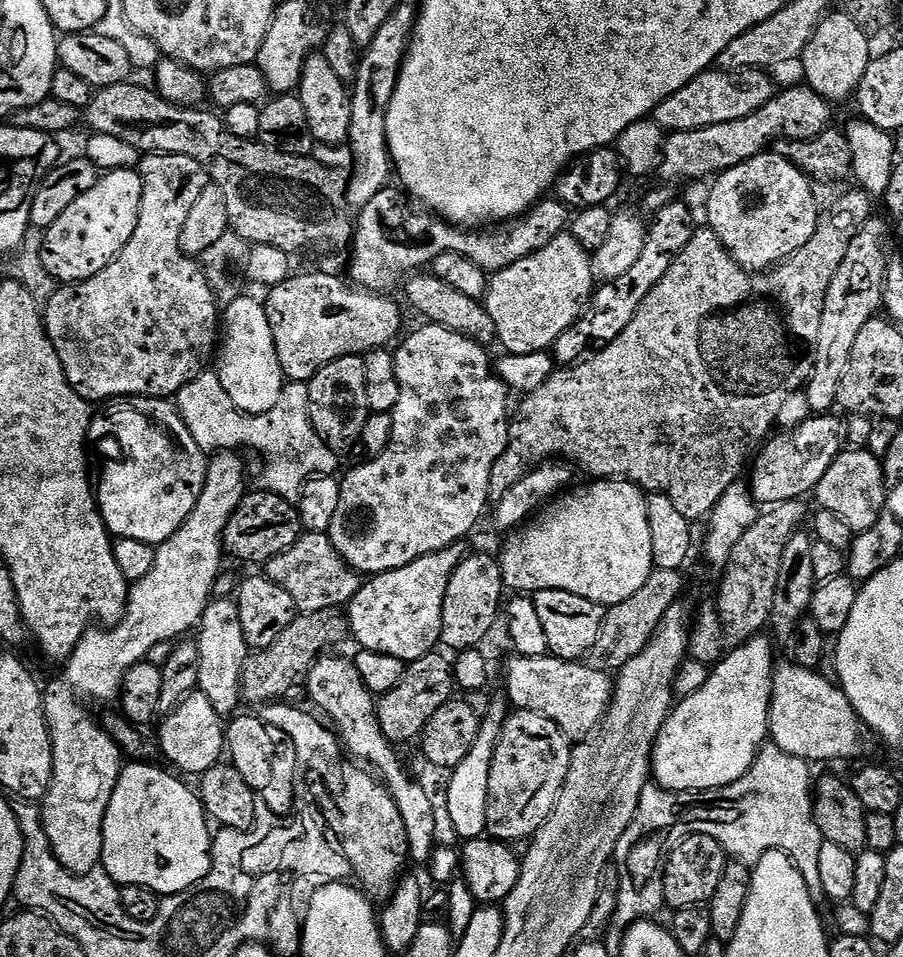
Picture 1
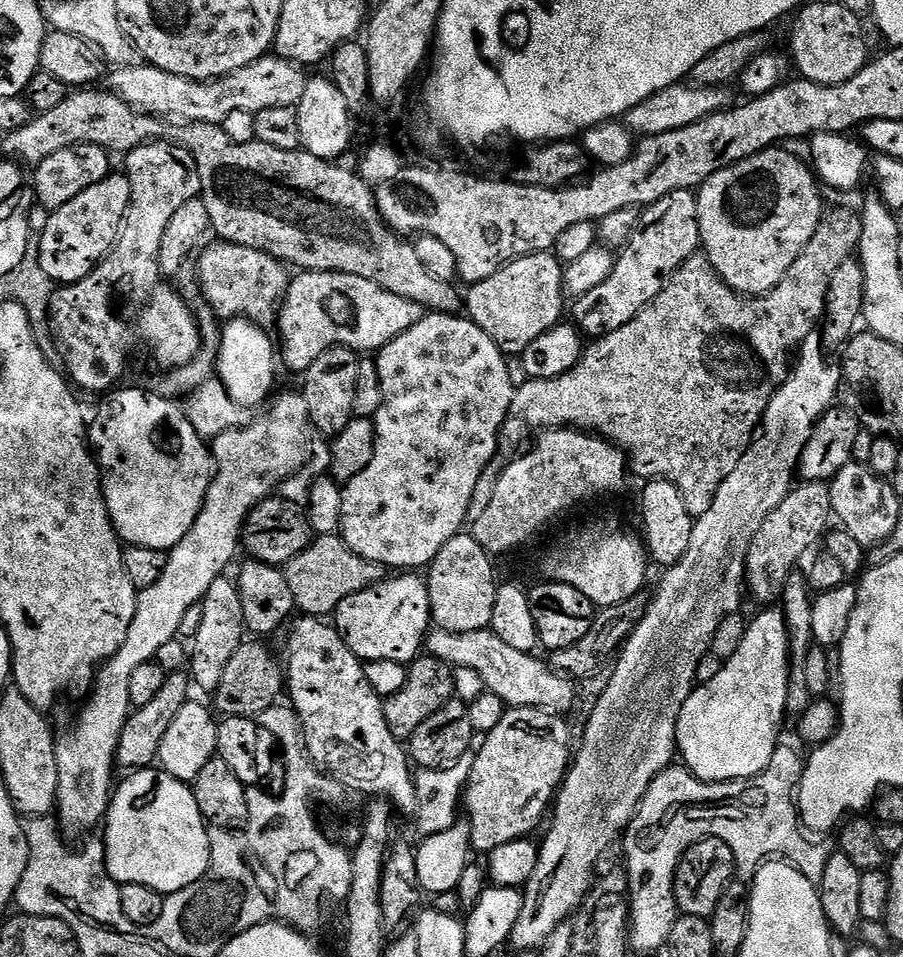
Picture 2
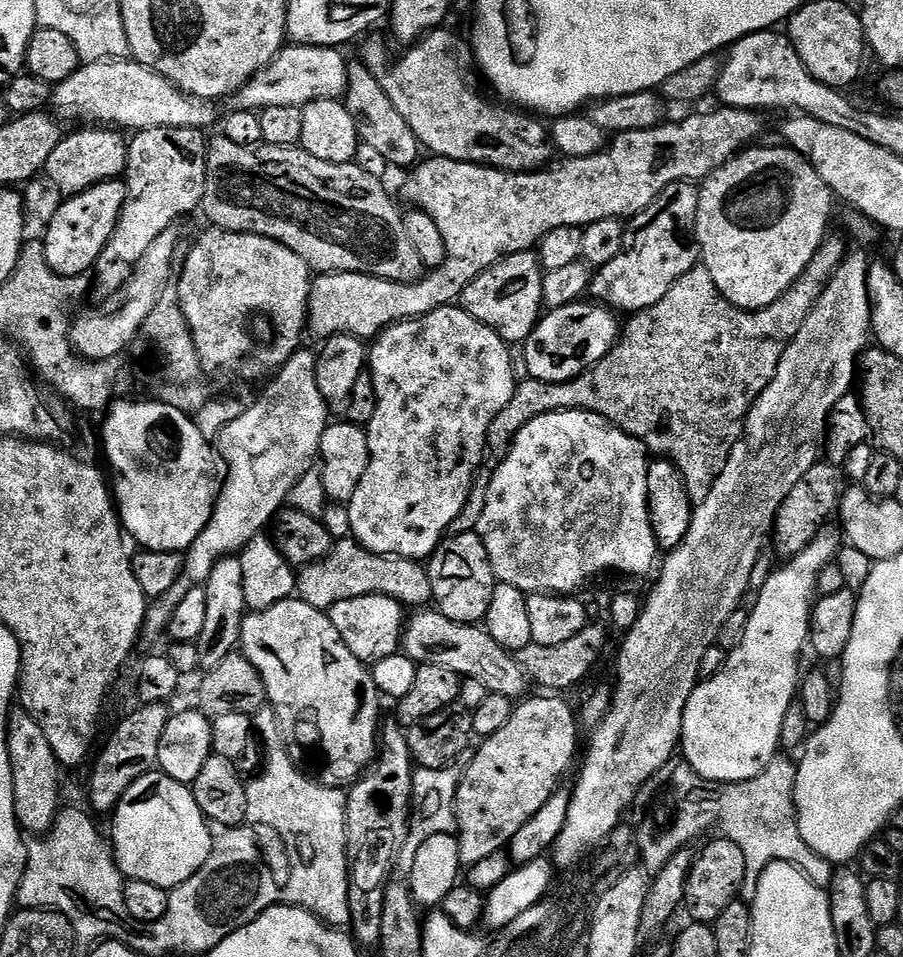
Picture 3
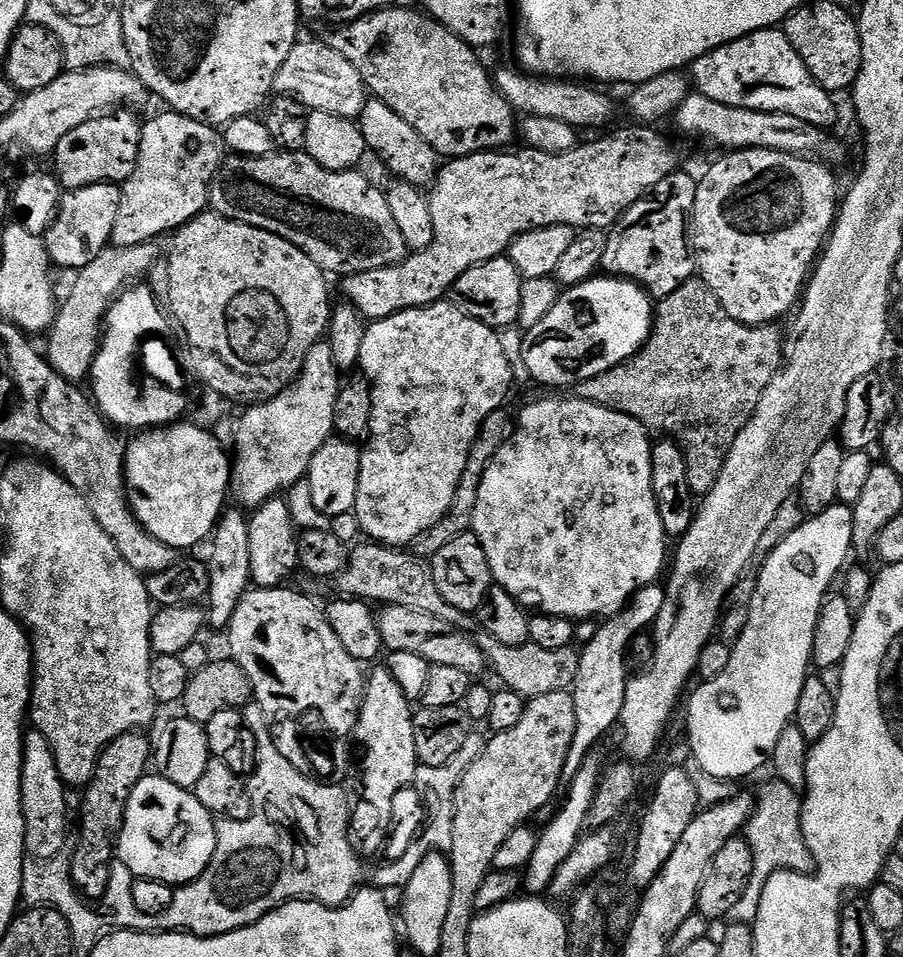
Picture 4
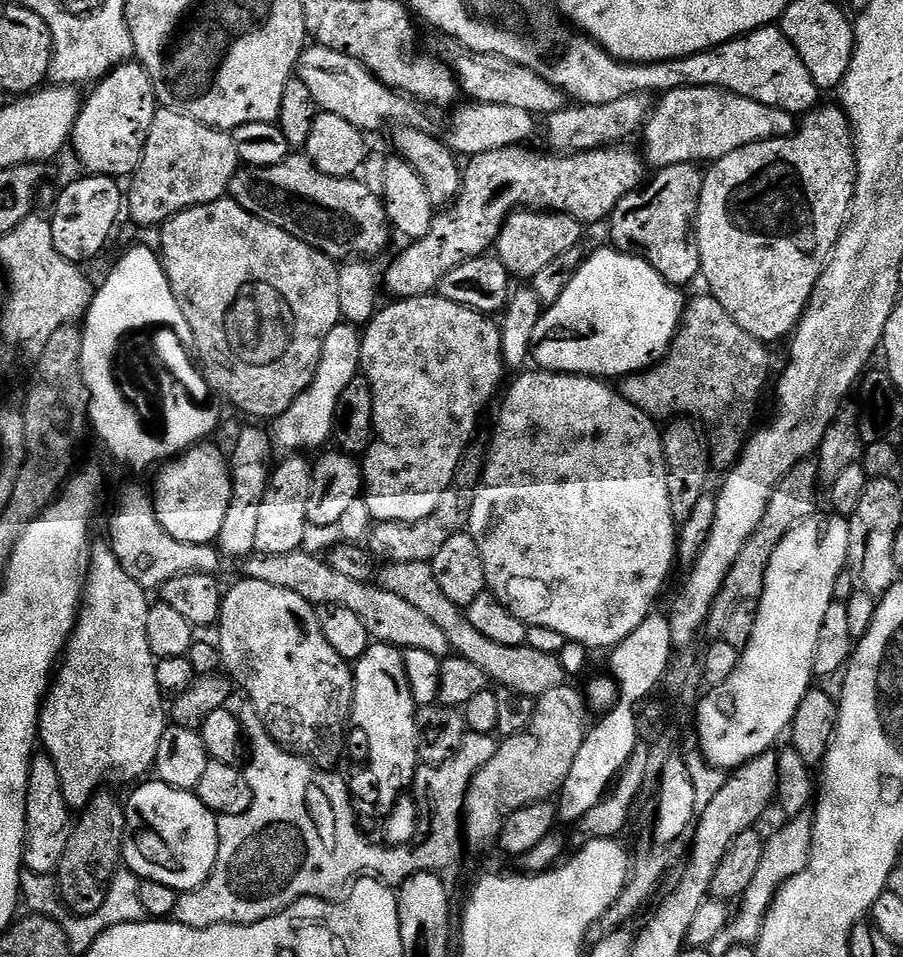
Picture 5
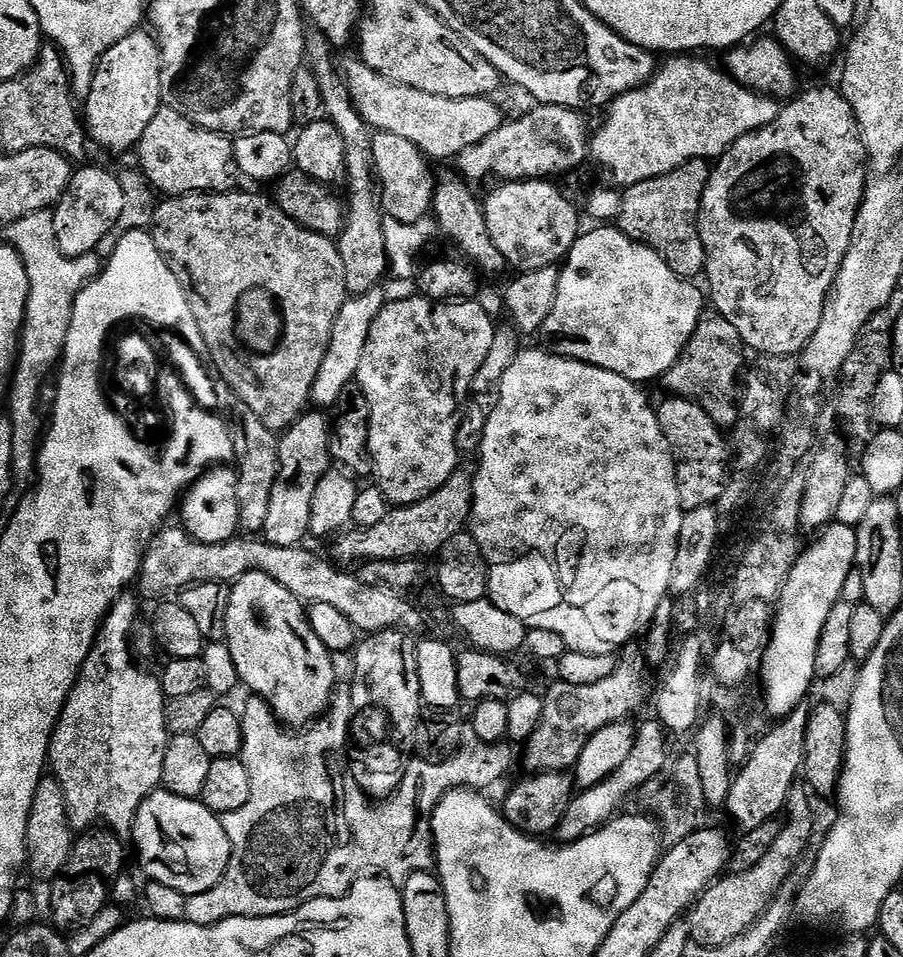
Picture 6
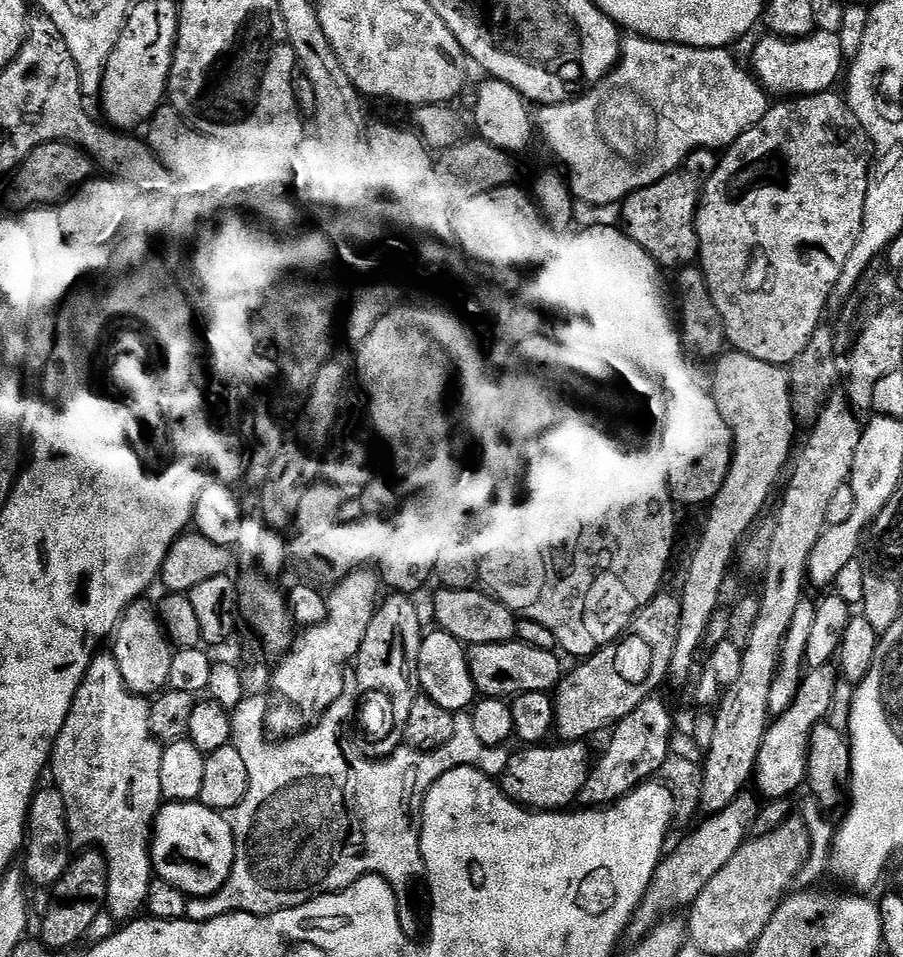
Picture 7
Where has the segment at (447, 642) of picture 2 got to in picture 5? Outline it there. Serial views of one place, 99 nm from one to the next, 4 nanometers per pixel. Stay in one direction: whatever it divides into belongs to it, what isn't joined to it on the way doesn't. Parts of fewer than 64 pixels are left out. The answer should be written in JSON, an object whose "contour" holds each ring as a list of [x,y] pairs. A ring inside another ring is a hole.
{"contour":[[[308,550],[291,552],[290,554],[274,554],[261,556],[253,554],[243,561],[243,575],[250,580],[270,582],[270,586],[282,586],[282,590],[294,590],[298,598],[302,598],[313,606],[338,606],[358,614],[362,618],[362,626],[366,626],[369,637],[378,644],[393,644],[401,650],[426,650],[429,654],[444,658],[450,649],[446,642],[446,634],[442,626],[434,626],[418,606],[410,606],[398,594],[390,594],[390,590],[381,588],[375,583],[359,584],[354,578],[346,578],[329,566],[327,559],[311,556]]]}

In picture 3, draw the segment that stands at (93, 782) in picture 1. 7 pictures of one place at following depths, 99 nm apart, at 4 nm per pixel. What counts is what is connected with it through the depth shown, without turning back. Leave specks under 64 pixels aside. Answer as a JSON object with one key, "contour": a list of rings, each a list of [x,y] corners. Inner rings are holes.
{"contour":[[[296,352],[265,384],[268,385],[256,404],[249,403],[243,414],[220,431],[218,451],[224,458],[226,475],[214,514],[206,530],[188,547],[180,581],[149,607],[144,619],[145,637],[163,633],[183,596],[191,588],[203,585],[223,556],[243,552],[254,537],[265,531],[268,523],[269,527],[277,519],[294,486],[317,463],[320,435],[329,426],[330,409],[322,398],[322,390],[318,390],[316,352]]]}

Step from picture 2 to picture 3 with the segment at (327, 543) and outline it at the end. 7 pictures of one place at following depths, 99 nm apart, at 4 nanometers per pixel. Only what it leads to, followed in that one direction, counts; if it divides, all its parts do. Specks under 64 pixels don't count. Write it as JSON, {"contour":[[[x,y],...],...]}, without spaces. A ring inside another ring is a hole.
{"contour":[[[351,538],[335,541],[332,551],[321,560],[303,565],[296,573],[296,591],[299,599],[321,610],[346,602],[346,598],[362,598],[370,594],[389,596],[412,610],[433,603],[428,570],[421,561],[401,556],[379,556]]]}

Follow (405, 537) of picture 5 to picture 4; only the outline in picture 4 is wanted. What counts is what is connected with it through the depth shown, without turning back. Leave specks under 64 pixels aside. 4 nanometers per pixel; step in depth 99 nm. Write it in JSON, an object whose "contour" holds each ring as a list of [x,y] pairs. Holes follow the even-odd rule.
{"contour":[[[504,410],[495,412],[494,414],[490,414],[490,418],[486,418],[486,422],[482,422],[480,433],[474,442],[472,453],[468,459],[468,465],[462,474],[462,482],[456,491],[452,508],[442,518],[442,522],[438,522],[430,530],[426,530],[410,545],[411,551],[415,552],[416,555],[430,558],[434,554],[438,554],[438,550],[442,550],[442,546],[450,546],[450,542],[454,542],[454,538],[462,538],[472,532],[474,506],[478,506],[478,490],[484,477],[484,470],[494,458],[497,450],[507,442],[512,434],[514,420],[511,415],[508,417],[506,413],[507,411]]]}

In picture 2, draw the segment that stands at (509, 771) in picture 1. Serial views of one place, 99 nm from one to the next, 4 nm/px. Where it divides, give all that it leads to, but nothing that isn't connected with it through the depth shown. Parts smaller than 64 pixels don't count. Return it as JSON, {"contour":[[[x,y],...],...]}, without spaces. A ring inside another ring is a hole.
{"contour":[[[508,708],[502,722],[483,737],[484,745],[475,749],[473,769],[463,791],[462,804],[468,807],[466,822],[470,826],[473,849],[489,854],[503,843],[531,837],[540,819],[545,819],[558,791],[558,785],[568,774],[574,740],[568,737],[568,724],[563,715],[543,708]]]}

